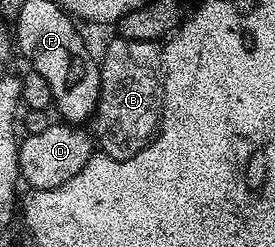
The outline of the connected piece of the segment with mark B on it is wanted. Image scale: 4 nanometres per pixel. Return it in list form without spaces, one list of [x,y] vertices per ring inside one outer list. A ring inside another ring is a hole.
[[[121,36],[106,46],[102,58],[100,54],[100,96],[92,119],[92,137],[101,153],[112,156],[112,160],[123,162],[136,156],[150,143],[159,125],[162,113],[162,52],[158,42],[128,40]]]

